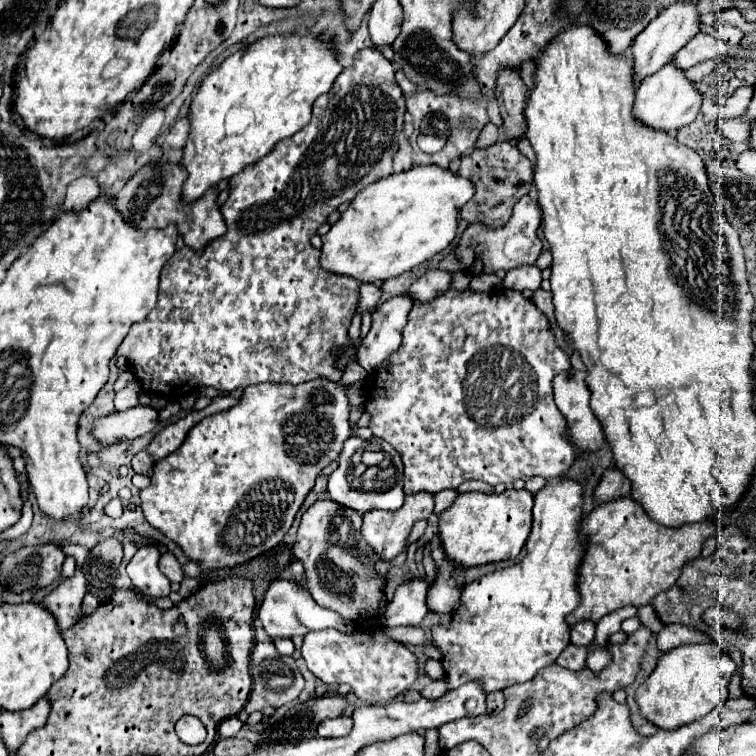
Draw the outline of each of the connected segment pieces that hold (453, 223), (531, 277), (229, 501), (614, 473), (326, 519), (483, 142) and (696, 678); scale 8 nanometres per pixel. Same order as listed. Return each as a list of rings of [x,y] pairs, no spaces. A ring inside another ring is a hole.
[[[436,164],[414,166],[406,172],[386,176],[384,180],[378,180],[376,184],[370,184],[364,192],[360,192],[360,196],[350,202],[348,210],[322,238],[324,246],[320,262],[324,262],[324,268],[328,272],[356,276],[356,280],[360,282],[386,282],[390,278],[396,278],[402,272],[408,272],[414,266],[430,260],[454,240],[460,208],[468,200],[472,200],[474,192],[476,188],[472,182]]]
[[[536,266],[514,268],[512,272],[506,274],[504,288],[510,288],[510,290],[524,290],[524,288],[538,290],[540,282],[542,282],[542,278],[540,278],[540,270]]]
[[[316,378],[304,384],[256,384],[252,388],[246,388],[244,394],[240,396],[240,402],[224,412],[212,414],[204,420],[200,420],[186,436],[184,444],[168,454],[166,458],[158,460],[154,464],[154,474],[152,474],[152,484],[144,490],[140,490],[140,498],[142,498],[142,510],[146,520],[162,530],[170,540],[174,540],[176,544],[182,546],[182,550],[192,558],[192,560],[200,560],[202,562],[202,574],[214,570],[214,568],[226,568],[226,566],[236,566],[242,562],[248,562],[256,556],[260,556],[262,552],[274,548],[276,544],[282,542],[284,534],[290,530],[296,512],[300,510],[306,494],[310,492],[310,488],[314,486],[316,476],[322,472],[324,466],[328,466],[330,462],[334,462],[338,458],[338,454],[342,452],[342,444],[352,436],[350,430],[350,400],[348,400],[348,388],[350,386],[342,386],[338,382],[332,382],[328,378]]]
[[[608,468],[594,492],[598,502],[608,502],[612,498],[620,498],[620,496],[628,496],[632,490],[632,482],[628,480],[628,476],[624,472],[620,472],[618,468]]]
[[[330,498],[316,500],[302,514],[298,538],[292,548],[294,556],[306,568],[308,590],[312,598],[320,606],[338,612],[346,620],[378,616],[378,612],[386,606],[386,578],[374,576],[374,562],[378,556],[368,544],[364,544],[360,536],[360,524],[360,512],[346,508]]]
[[[488,122],[486,128],[480,132],[480,136],[478,136],[478,140],[476,140],[476,146],[478,146],[478,148],[492,146],[496,140],[498,140],[498,128],[496,128],[492,122]]]
[[[714,642],[686,644],[664,652],[658,658],[654,672],[636,690],[636,702],[642,716],[658,728],[680,728],[694,722],[728,700],[728,684],[736,664],[728,652],[718,650]]]

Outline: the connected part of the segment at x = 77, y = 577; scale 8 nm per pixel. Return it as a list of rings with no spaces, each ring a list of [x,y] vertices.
[[[76,572],[72,578],[66,578],[58,584],[58,588],[54,588],[44,600],[42,604],[56,616],[56,622],[62,630],[70,628],[72,624],[76,624],[76,620],[80,620],[82,612],[80,612],[80,604],[82,598],[86,594],[86,580],[82,572]]]

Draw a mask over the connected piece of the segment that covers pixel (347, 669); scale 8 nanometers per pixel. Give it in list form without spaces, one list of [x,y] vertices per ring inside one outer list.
[[[368,620],[366,628],[358,628],[354,636],[346,636],[340,630],[334,628],[324,628],[324,630],[314,630],[304,636],[304,646],[302,646],[302,658],[306,660],[308,670],[320,678],[326,684],[332,682],[346,682],[352,686],[352,692],[364,700],[364,702],[390,702],[404,690],[408,690],[416,680],[418,680],[418,658],[412,654],[402,642],[386,636],[376,620]]]

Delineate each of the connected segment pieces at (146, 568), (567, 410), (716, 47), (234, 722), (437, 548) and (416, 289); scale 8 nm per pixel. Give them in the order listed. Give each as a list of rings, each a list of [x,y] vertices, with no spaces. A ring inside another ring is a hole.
[[[146,544],[138,548],[134,558],[128,562],[128,576],[132,584],[152,598],[170,594],[170,580],[166,580],[158,568],[160,556],[162,554],[156,544]]]
[[[582,370],[558,374],[554,378],[554,402],[564,414],[570,428],[570,438],[578,450],[594,452],[604,444],[604,428],[590,408],[586,376],[588,372]]]
[[[700,32],[700,34],[696,34],[696,36],[674,56],[674,62],[676,62],[678,68],[688,70],[688,68],[692,68],[692,66],[696,66],[698,62],[704,62],[704,60],[708,60],[708,58],[718,58],[718,60],[724,62],[724,60],[728,58],[728,46],[726,46],[722,40],[718,40],[718,38],[714,38],[714,36],[706,34],[706,32]]]
[[[232,716],[232,718],[226,718],[226,720],[220,722],[218,734],[220,734],[220,738],[232,738],[232,736],[238,734],[238,730],[240,730],[242,726],[244,726],[244,724],[242,724],[236,716]]]
[[[440,534],[430,540],[430,556],[438,568],[434,582],[428,588],[426,604],[430,612],[454,618],[460,608],[460,594],[464,588],[464,568],[448,558]]]
[[[428,270],[424,276],[420,276],[408,290],[408,296],[414,302],[426,304],[434,298],[442,296],[450,288],[450,272],[444,270]]]

